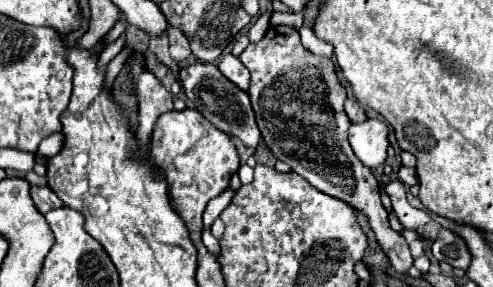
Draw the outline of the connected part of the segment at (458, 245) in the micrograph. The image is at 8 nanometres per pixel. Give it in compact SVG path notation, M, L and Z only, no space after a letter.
M441 229L439 237L433 241L431 249L433 249L433 257L437 261L449 263L451 267L465 271L471 263L471 255L467 251L465 241L461 237L457 237L455 233L451 233L449 229Z

